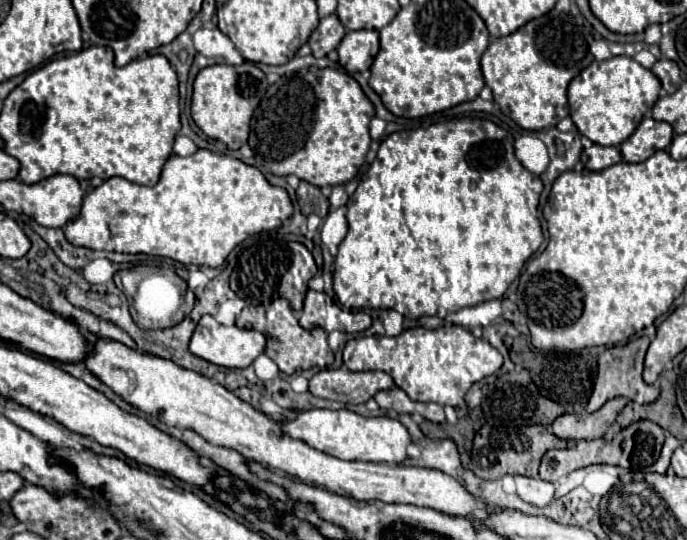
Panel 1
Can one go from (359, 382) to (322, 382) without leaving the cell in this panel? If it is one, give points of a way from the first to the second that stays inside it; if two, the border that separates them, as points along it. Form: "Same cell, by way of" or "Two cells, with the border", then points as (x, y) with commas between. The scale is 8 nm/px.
Same cell, by way of (342, 389), (325, 376)

